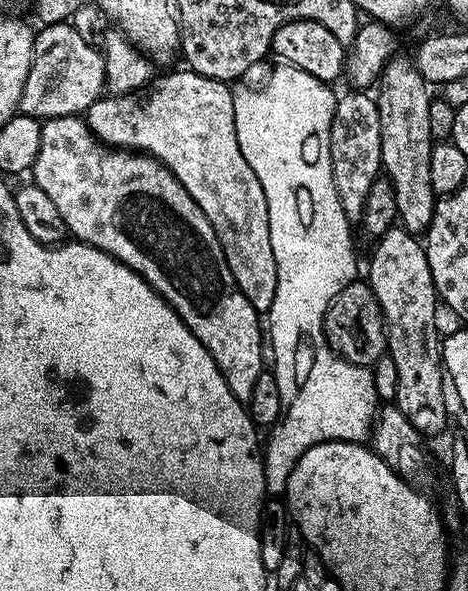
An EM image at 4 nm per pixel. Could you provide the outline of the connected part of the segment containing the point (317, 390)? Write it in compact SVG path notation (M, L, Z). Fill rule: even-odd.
M277 65L277 68L269 75L269 80L258 91L233 91L233 108L235 109L235 133L239 141L239 149L243 157L247 157L247 165L259 177L259 185L263 185L263 193L267 197L267 213L269 214L269 228L271 229L271 253L275 253L275 269L279 273L279 281L275 285L275 301L267 312L267 343L273 346L273 364L271 370L273 376L279 381L279 393L285 397L289 395L289 379L297 379L293 387L293 396L288 396L287 406L283 411L283 418L268 432L269 444L263 447L263 481L269 479L269 487L273 491L285 490L285 480L289 478L291 469L299 461L299 457L305 451L307 440L305 435L311 437L313 443L330 443L333 439L341 439L344 443L359 443L368 440L371 435L371 424L379 410L379 400L373 384L373 373L368 367L360 367L349 363L341 358L337 352L329 347L325 339L325 314L331 305L331 301L341 292L348 283L354 282L357 275L357 255L353 252L353 235L349 232L351 220L345 216L345 210L341 204L335 183L332 180L331 153L329 152L329 130L333 124L333 114L337 108L338 96L333 95L334 88L315 77L311 73L303 73L303 69L288 65Z

